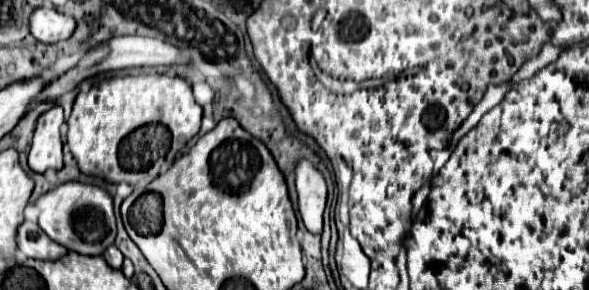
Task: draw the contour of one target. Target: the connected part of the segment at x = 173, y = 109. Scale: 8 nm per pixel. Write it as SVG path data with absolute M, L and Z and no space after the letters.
M146 74L146 76L118 76L102 80L88 92L76 96L72 114L68 118L68 148L78 162L82 174L98 176L106 182L126 182L126 172L118 162L118 146L124 136L144 124L164 124L172 134L172 162L176 154L198 134L202 120L202 106L196 104L192 88L180 76Z

